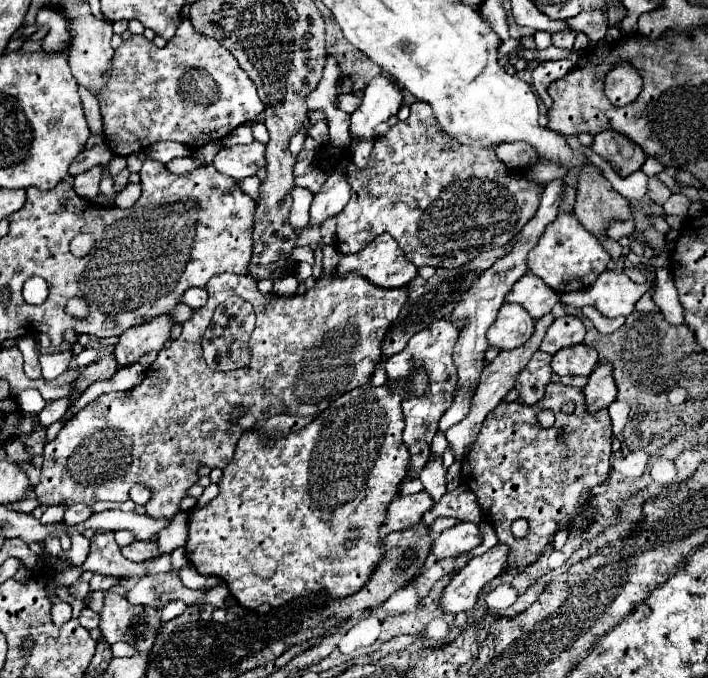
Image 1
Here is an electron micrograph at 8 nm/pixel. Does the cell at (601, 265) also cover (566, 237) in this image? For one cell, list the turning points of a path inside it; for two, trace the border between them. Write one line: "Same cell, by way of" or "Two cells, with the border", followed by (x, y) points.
Same cell, by way of (603, 256), (568, 232)

